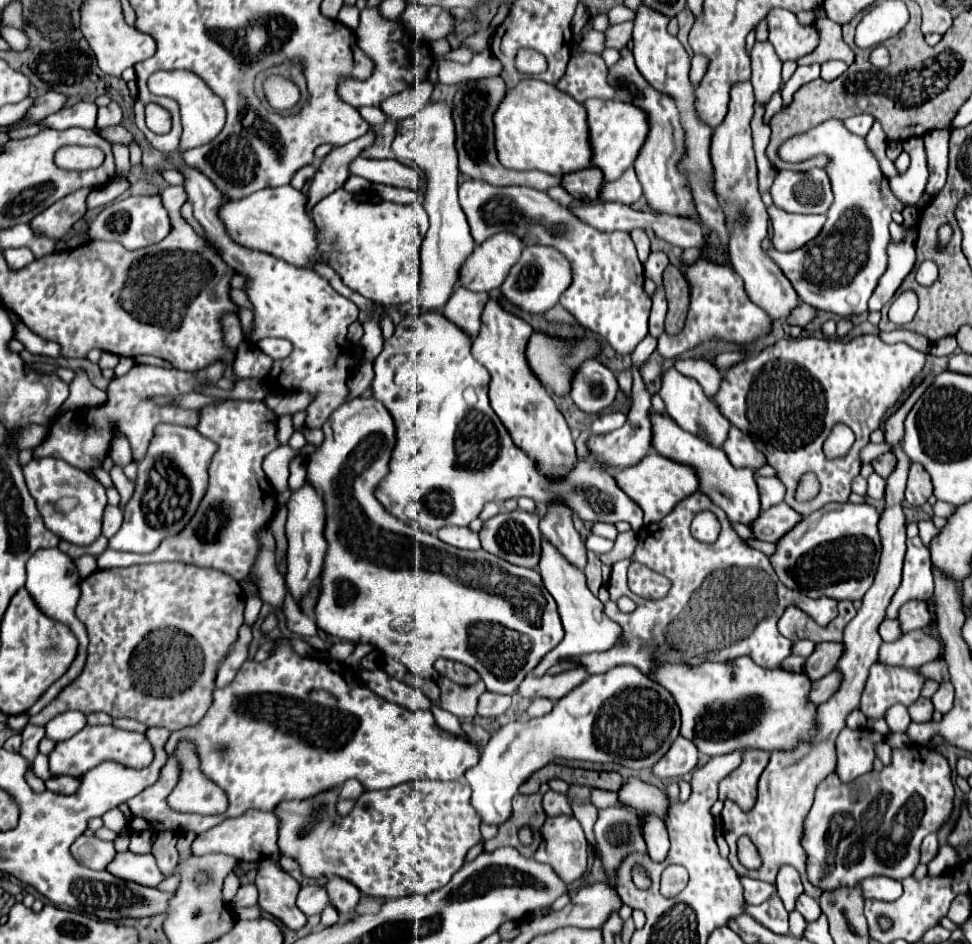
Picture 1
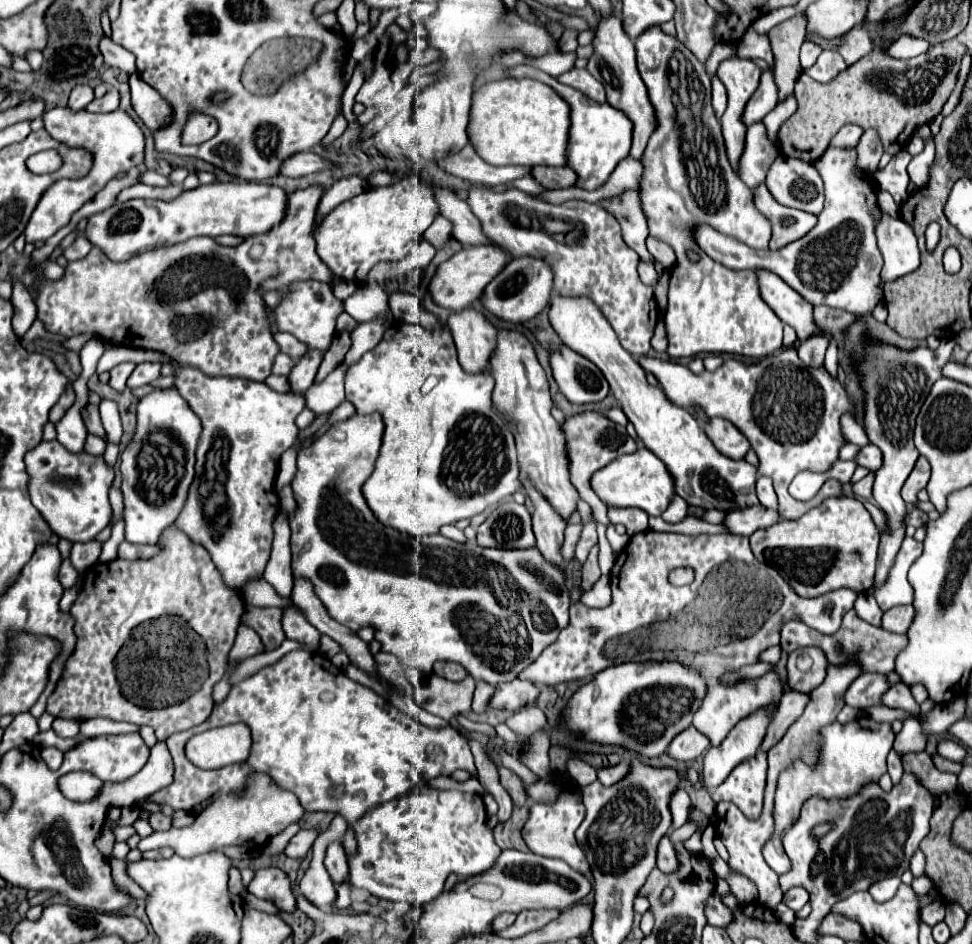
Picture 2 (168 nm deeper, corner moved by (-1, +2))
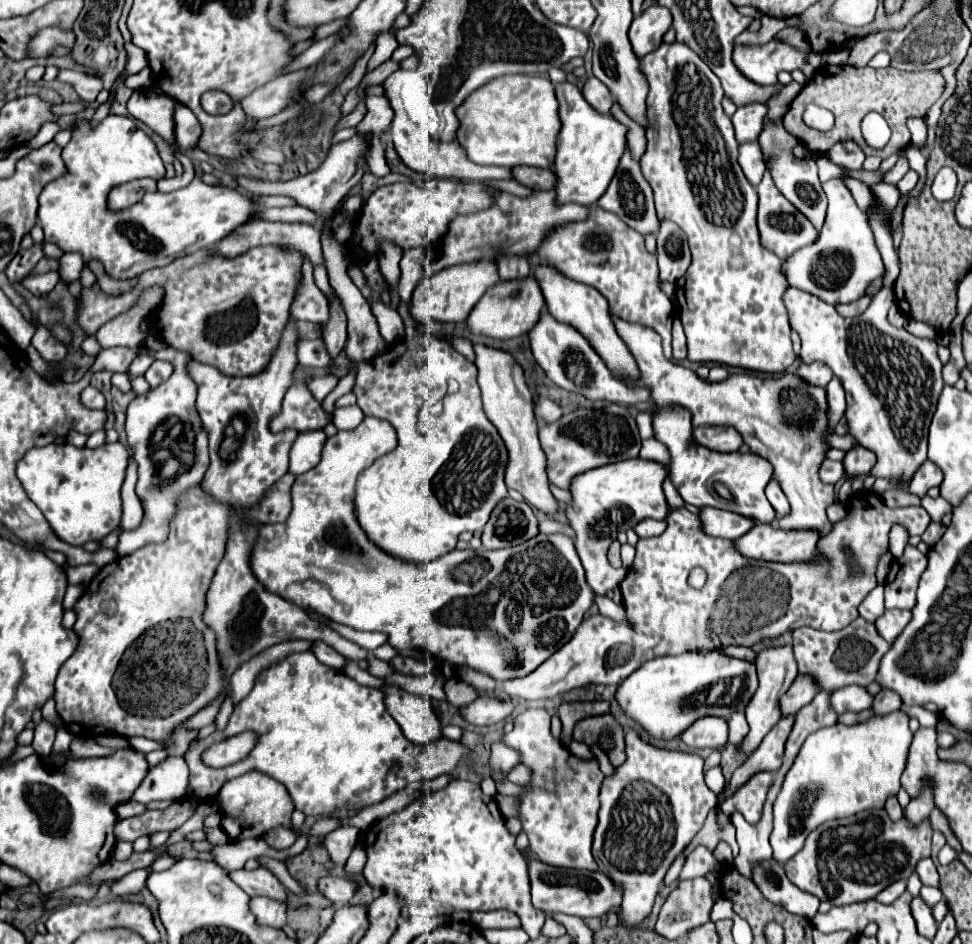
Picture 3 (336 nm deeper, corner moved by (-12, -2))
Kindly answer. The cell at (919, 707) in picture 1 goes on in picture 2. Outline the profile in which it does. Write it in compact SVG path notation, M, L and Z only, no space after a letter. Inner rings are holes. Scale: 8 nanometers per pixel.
M905 683L891 685L891 689L885 693L885 705L893 707L893 709L909 711L913 715L919 713L919 703L913 699L913 695Z

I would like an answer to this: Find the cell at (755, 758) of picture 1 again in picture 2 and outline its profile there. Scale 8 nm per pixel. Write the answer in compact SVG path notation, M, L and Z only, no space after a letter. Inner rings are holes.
M757 751L751 759L737 765L723 785L711 795L719 801L735 803L747 819L757 819L763 809L763 789L767 773L767 751Z

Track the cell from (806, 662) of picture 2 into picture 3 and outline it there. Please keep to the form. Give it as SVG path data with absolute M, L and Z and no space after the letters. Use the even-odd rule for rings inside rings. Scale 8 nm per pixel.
M798 675L794 679L794 683L790 685L790 689L780 699L780 713L782 713L782 717L796 715L804 705L808 705L814 699L816 693L818 693L816 691L816 683L812 685L808 677Z

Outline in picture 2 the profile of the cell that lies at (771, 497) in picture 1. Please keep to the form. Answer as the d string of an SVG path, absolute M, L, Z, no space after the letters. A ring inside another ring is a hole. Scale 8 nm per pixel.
M759 477L757 479L757 497L763 507L767 509L777 509L777 493L773 489L773 483L769 477Z

